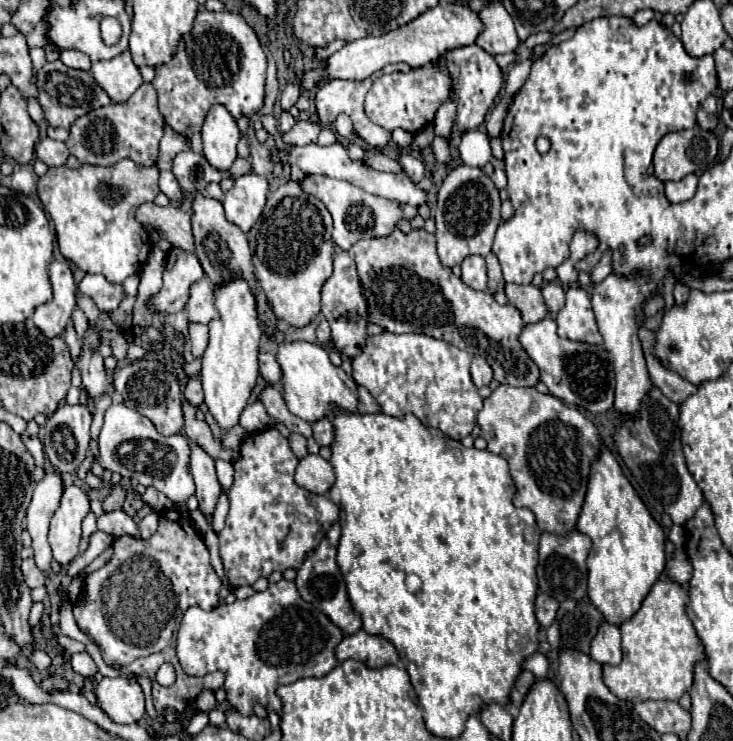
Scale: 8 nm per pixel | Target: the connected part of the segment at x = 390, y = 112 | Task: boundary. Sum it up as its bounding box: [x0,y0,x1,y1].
[366,62,450,132]

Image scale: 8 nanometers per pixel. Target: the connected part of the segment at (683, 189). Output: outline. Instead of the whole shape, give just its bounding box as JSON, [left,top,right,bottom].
[666,174,698,202]

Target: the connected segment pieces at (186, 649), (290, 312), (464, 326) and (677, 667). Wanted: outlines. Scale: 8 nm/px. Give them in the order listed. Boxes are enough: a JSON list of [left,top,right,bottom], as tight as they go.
[[178,580,344,716],[252,182,332,328],[348,228,540,386],[602,580,704,700]]

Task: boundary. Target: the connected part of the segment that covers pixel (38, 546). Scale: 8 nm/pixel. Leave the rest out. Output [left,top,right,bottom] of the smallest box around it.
[26,472,62,572]

